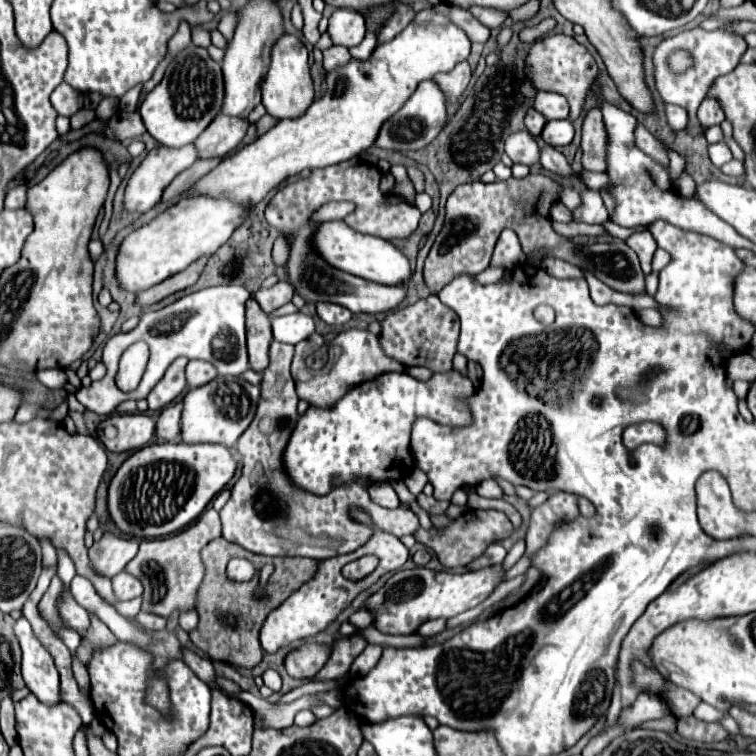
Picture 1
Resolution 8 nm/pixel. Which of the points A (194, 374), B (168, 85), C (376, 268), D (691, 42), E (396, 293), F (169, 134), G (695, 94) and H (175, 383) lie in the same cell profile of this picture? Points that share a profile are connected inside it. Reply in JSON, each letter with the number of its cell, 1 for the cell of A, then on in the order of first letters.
{"A":1,"B":2,"C":3,"D":4,"E":5,"F":2,"G":4,"H":6}

